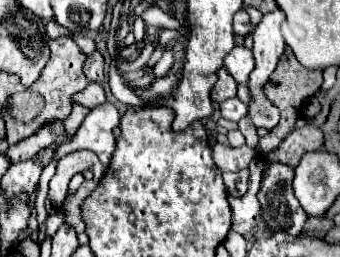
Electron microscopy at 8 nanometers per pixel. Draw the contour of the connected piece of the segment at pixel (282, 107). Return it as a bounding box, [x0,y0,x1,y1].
[258,46,322,154]

